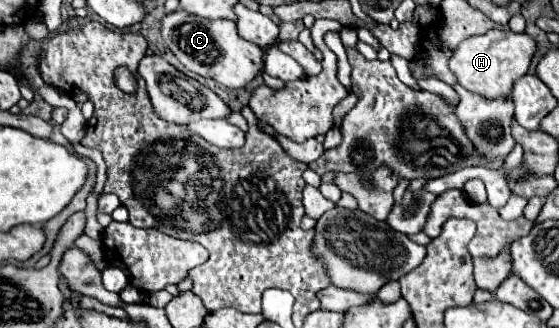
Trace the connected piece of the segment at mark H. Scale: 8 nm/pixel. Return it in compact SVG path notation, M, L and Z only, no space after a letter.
M491 29L483 35L465 39L449 59L449 69L457 77L459 85L463 85L467 91L473 91L485 99L499 99L507 97L513 83L527 73L533 53L535 41L529 35Z

